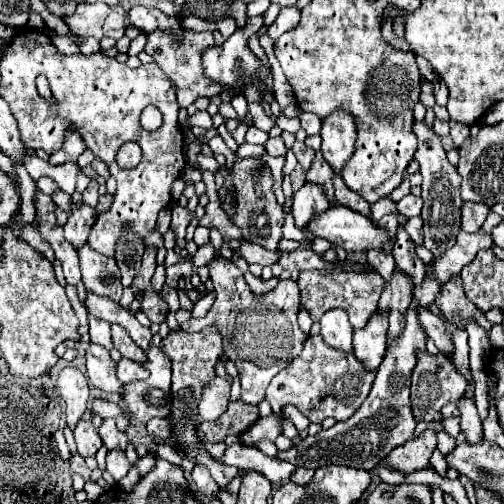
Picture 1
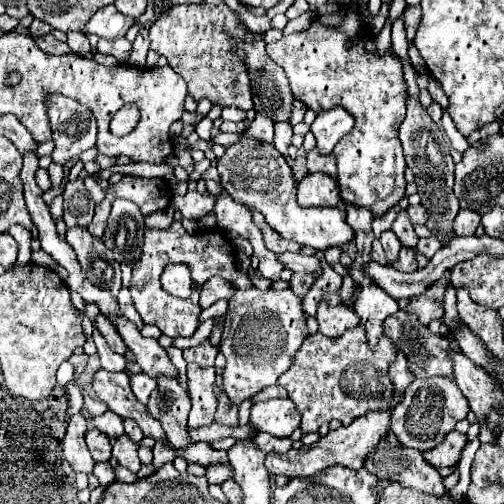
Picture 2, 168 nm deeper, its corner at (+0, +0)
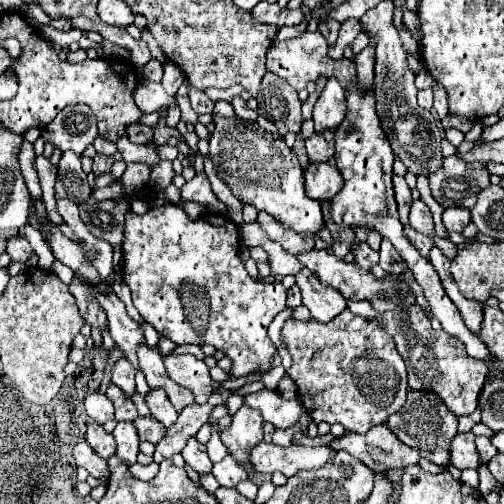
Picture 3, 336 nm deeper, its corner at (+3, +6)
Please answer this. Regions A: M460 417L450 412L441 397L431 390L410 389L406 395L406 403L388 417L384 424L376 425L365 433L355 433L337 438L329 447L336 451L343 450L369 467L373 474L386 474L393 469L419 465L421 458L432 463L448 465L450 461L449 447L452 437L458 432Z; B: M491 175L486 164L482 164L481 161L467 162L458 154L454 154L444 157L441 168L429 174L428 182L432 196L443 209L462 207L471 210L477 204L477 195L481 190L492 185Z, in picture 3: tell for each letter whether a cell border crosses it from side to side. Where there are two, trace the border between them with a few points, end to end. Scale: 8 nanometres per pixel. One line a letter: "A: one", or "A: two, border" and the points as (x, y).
A: two, border (386, 423), (388, 428), (399, 439), (414, 448), (421, 457)
B: one

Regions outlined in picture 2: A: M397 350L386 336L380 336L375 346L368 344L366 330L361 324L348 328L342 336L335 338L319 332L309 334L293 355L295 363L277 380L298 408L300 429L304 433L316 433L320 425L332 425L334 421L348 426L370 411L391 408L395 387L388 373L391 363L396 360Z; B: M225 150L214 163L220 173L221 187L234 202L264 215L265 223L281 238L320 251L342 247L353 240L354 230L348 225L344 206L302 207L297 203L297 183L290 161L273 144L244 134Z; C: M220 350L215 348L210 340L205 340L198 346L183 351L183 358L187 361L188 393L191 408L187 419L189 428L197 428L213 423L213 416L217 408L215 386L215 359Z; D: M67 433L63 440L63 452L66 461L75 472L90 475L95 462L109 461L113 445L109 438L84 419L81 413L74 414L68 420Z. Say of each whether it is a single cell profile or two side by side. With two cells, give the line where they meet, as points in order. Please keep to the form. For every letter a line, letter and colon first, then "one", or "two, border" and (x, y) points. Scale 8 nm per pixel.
A: one
B: one
C: two, border (187, 362), (193, 361), (201, 366), (213, 366)
D: two, border (90, 425), (85, 432), (84, 439), (89, 453), (95, 461)

